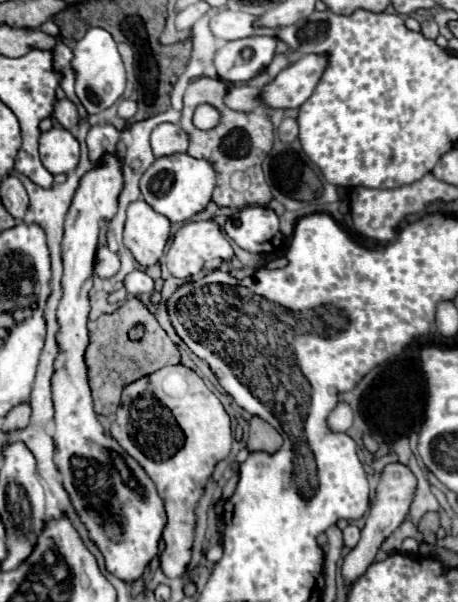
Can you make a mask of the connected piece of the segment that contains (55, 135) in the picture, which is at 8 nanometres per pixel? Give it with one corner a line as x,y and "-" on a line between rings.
51,128
39,136
39,154
51,174
69,174
79,164
79,142
65,128

